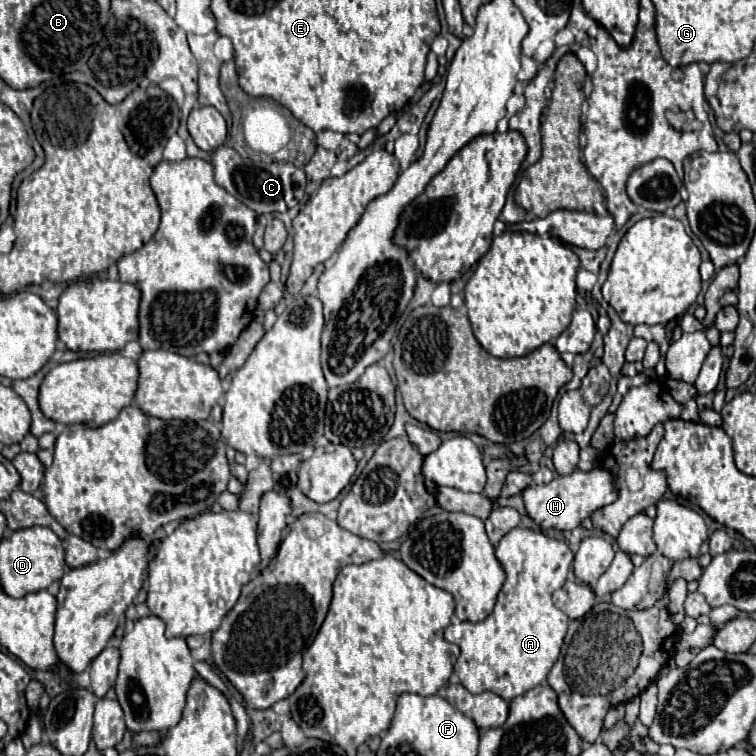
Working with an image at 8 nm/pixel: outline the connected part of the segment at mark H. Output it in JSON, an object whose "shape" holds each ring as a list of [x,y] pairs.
{"shape":[[[575,469],[569,475],[559,475],[547,485],[529,485],[521,495],[525,503],[527,515],[543,529],[559,529],[559,531],[571,531],[581,525],[585,517],[589,517],[593,511],[601,509],[607,503],[613,503],[617,499],[617,493],[613,489],[615,479],[609,471],[593,469],[593,471],[579,471]]]}

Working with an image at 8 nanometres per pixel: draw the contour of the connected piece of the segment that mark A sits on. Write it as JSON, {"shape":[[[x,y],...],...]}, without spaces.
{"shape":[[[515,527],[495,547],[495,557],[505,569],[507,579],[493,613],[481,623],[451,623],[444,637],[461,649],[455,673],[467,691],[493,691],[505,701],[511,701],[543,683],[559,659],[569,617],[553,605],[551,595],[563,587],[573,563],[573,553],[565,541],[551,539],[527,527]]]}

